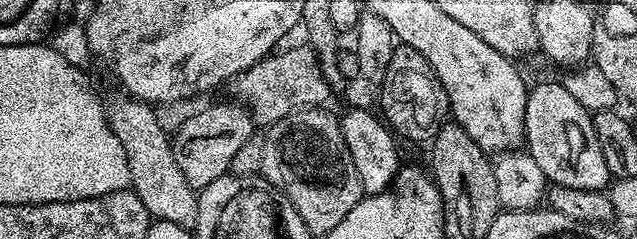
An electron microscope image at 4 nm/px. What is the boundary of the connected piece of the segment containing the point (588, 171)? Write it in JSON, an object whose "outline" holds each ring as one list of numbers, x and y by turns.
{"outline":[[560,81,541,82,530,89,525,109,524,145,553,186,604,191,610,185,611,175,607,160,603,160,603,148,599,148,599,136,595,136,593,114,583,108]]}

